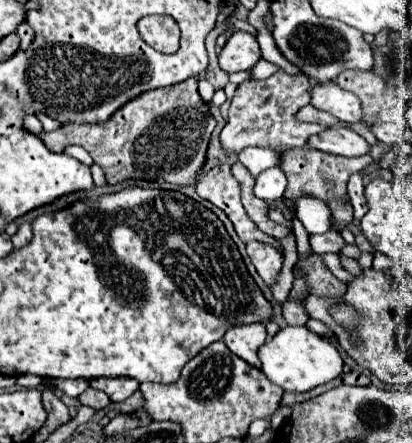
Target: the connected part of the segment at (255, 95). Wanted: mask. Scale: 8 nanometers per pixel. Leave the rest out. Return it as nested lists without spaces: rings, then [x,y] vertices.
[[[282,68],[266,80],[242,82],[236,88],[226,126],[220,134],[220,144],[222,144],[224,154],[234,156],[234,154],[240,154],[248,146],[272,148],[280,152],[304,146],[312,134],[318,134],[325,129],[321,124],[304,124],[304,122],[296,122],[294,118],[296,110],[310,102],[310,88],[312,84],[308,76],[304,74],[290,76]]]

